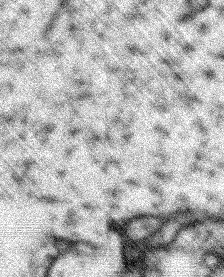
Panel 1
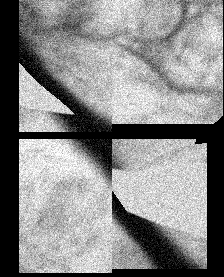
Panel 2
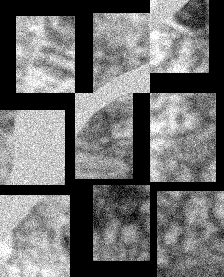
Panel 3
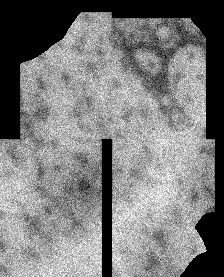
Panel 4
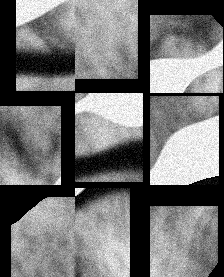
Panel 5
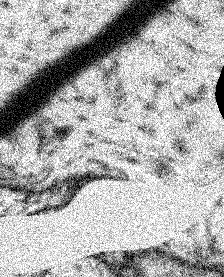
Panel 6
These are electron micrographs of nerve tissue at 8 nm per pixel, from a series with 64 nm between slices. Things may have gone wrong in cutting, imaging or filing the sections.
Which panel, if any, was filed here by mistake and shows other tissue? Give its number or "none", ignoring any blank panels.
3

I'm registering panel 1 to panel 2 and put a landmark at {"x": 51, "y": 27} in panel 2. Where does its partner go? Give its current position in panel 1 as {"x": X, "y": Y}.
{"x": 179, "y": 218}

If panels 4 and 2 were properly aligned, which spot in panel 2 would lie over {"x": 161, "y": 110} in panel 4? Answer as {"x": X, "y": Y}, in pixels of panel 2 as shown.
{"x": 122, "y": 48}

